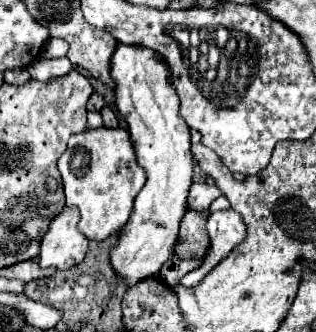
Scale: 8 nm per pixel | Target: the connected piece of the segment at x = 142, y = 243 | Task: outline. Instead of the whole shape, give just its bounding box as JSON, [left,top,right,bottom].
[111,45,193,287]

